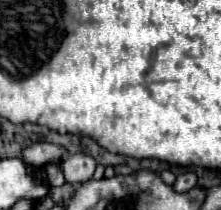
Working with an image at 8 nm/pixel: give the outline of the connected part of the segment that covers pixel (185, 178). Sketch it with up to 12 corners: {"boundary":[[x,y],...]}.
{"boundary":[[192,171],[180,173],[174,181],[176,193],[186,193],[196,185]]}

